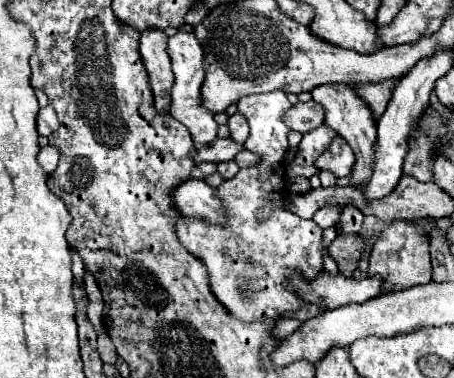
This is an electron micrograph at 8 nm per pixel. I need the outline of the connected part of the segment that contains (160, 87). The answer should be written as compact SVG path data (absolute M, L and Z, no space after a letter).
M148 29L140 35L140 55L148 71L150 89L154 95L154 107L158 111L168 111L172 103L170 91L174 85L174 73L170 57L166 53L166 41L168 37L158 29Z

